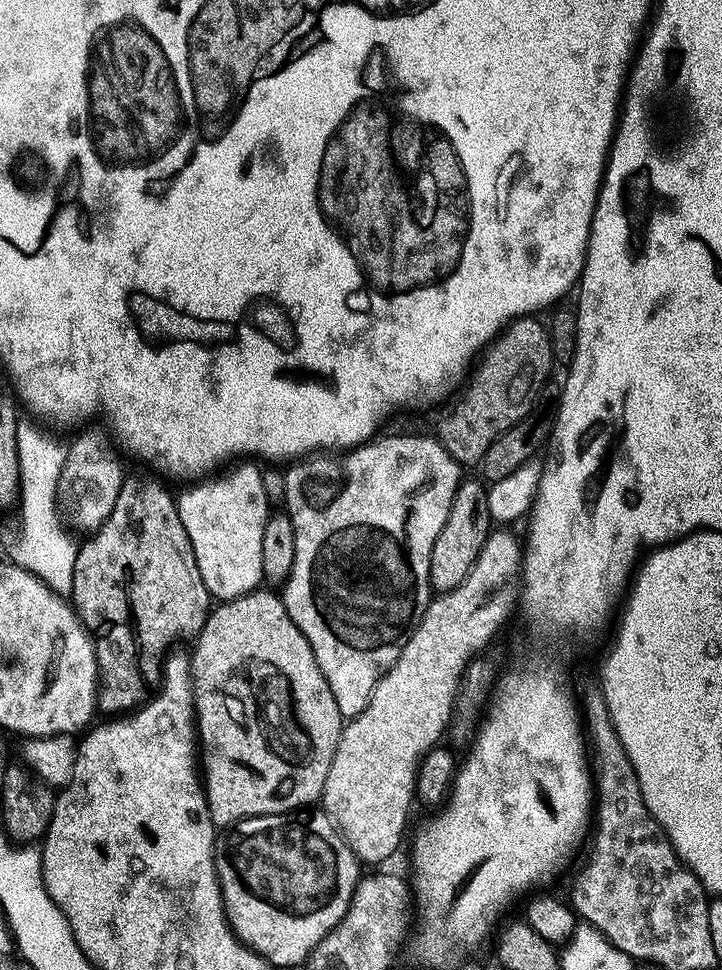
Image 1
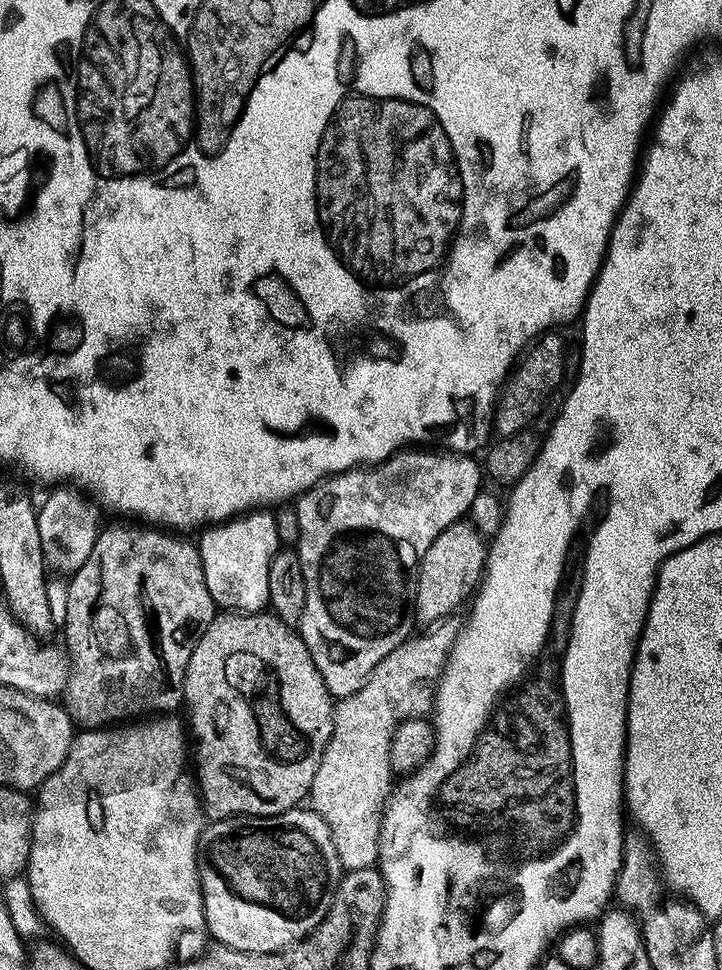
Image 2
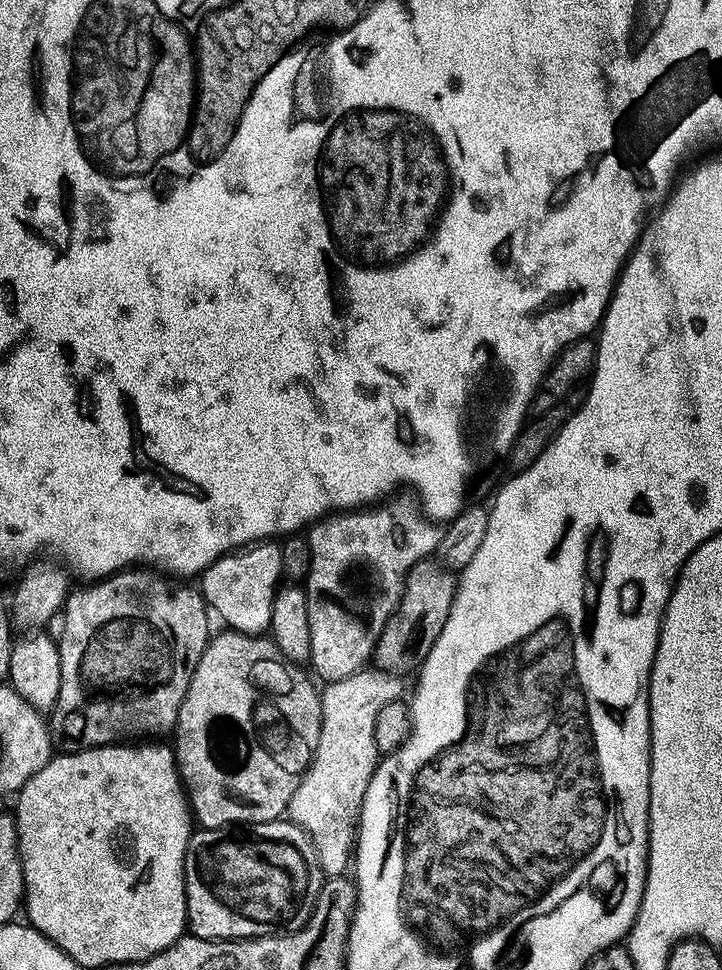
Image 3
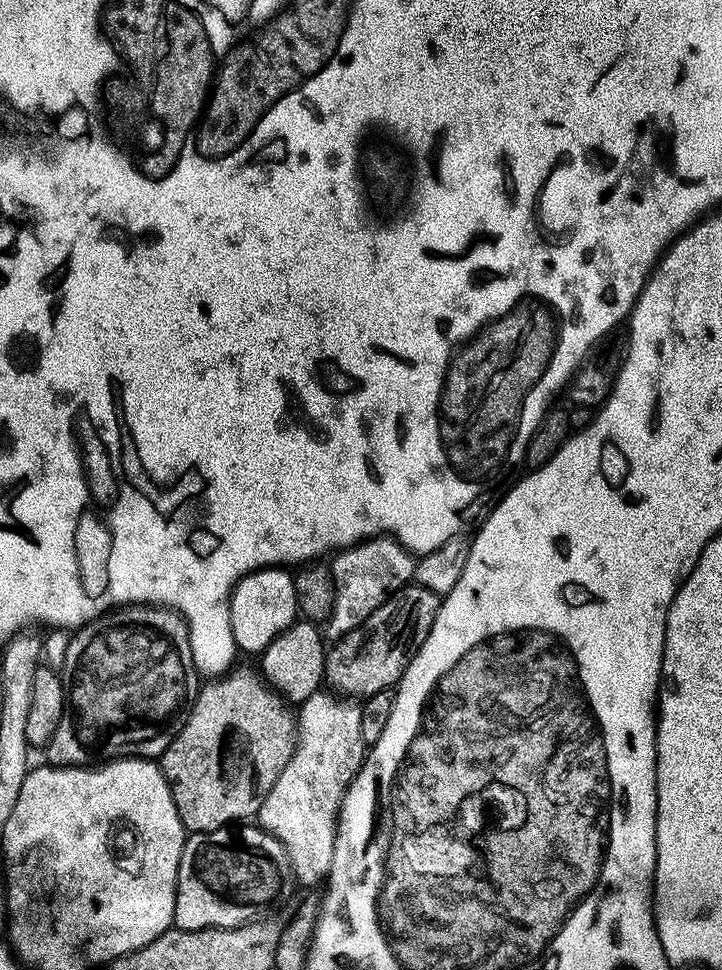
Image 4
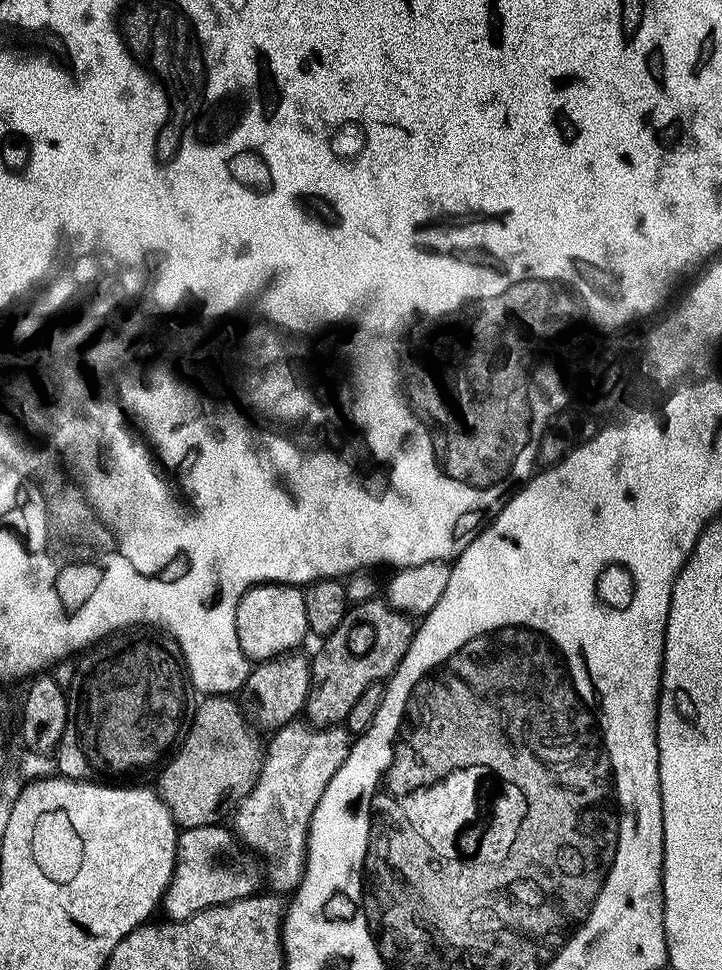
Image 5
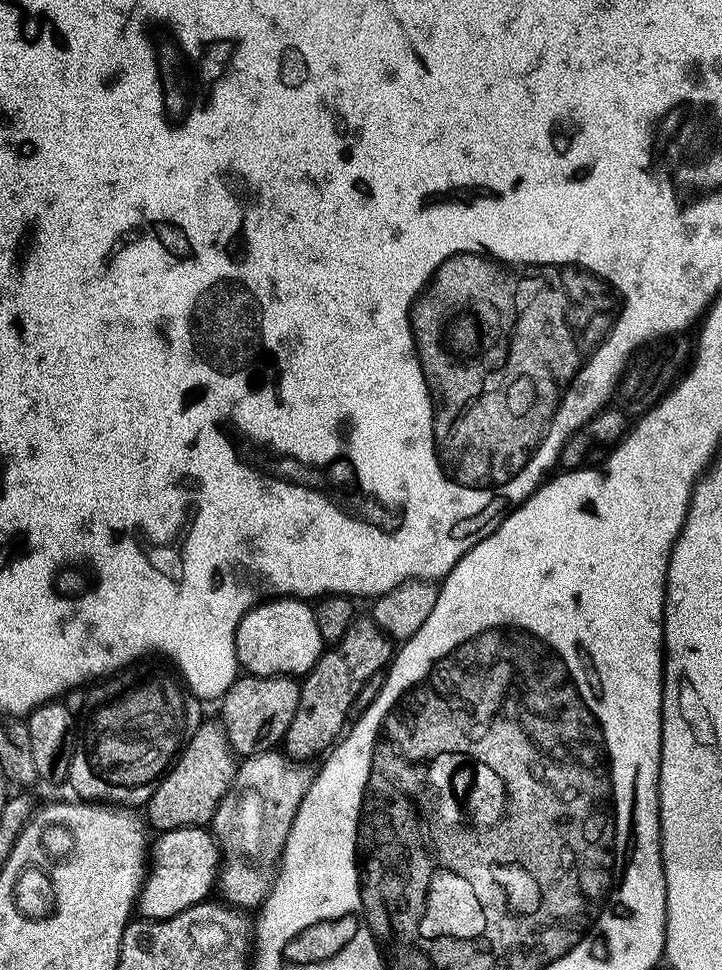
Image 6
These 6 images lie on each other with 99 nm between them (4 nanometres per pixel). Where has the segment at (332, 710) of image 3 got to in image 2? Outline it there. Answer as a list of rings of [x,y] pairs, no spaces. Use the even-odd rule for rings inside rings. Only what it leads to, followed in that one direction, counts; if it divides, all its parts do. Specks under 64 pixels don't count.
[[[442,620],[421,631],[421,636],[413,635],[374,666],[368,681],[357,692],[336,704],[334,730],[318,774],[314,774],[310,807],[330,826],[341,869],[366,870],[380,859],[380,822],[394,787],[390,764],[392,739],[403,720],[424,718],[433,711],[440,676],[461,629],[454,621]]]

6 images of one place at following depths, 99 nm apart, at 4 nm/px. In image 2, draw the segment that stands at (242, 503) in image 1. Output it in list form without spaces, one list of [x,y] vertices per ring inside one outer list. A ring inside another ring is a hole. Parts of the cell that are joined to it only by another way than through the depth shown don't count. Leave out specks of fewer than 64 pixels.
[[[253,510],[243,516],[205,527],[199,533],[198,547],[202,558],[202,570],[206,574],[206,590],[217,606],[234,612],[263,612],[268,608],[270,594],[270,562],[282,547],[280,528],[268,510]]]

